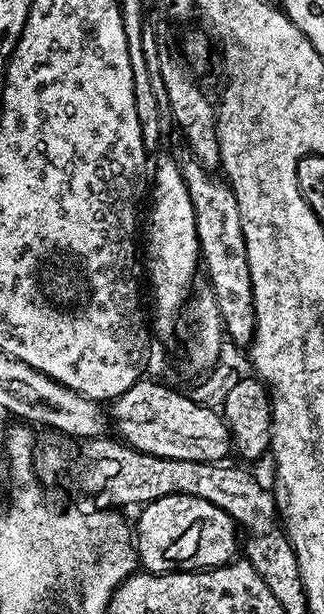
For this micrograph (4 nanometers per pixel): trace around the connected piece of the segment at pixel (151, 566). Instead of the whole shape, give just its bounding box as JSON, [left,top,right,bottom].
[135,495,238,572]

